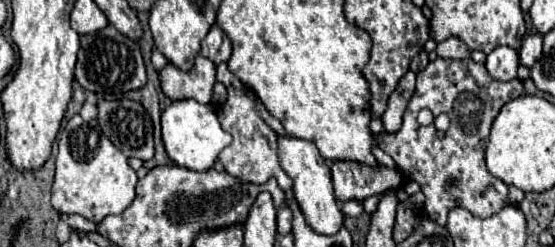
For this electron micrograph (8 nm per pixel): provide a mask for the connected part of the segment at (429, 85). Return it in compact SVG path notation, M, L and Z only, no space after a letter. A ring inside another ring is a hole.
M435 59L431 61L421 73L417 73L417 89L407 105L407 111L403 115L403 125L397 133L385 133L381 131L377 135L377 145L389 153L393 157L393 161L397 163L399 171L403 173L403 177L407 181L417 181L421 185L421 191L425 193L427 201L425 201L425 213L429 219L433 219L439 225L447 223L447 213L455 207L465 207L467 211L471 211L477 217L491 217L495 213L499 213L503 207L509 205L509 189L507 185L493 177L487 167L485 167L485 147L487 147L487 139L489 139L489 129L493 119L499 115L501 107L523 95L523 83L519 79L501 83L489 77L485 65L475 63L473 59L465 59L465 61L455 61L455 59ZM421 109L431 109L433 115L439 113L447 113L451 119L449 131L445 133L443 139L439 139L435 133L435 125L429 127L421 127L417 123L417 113Z

